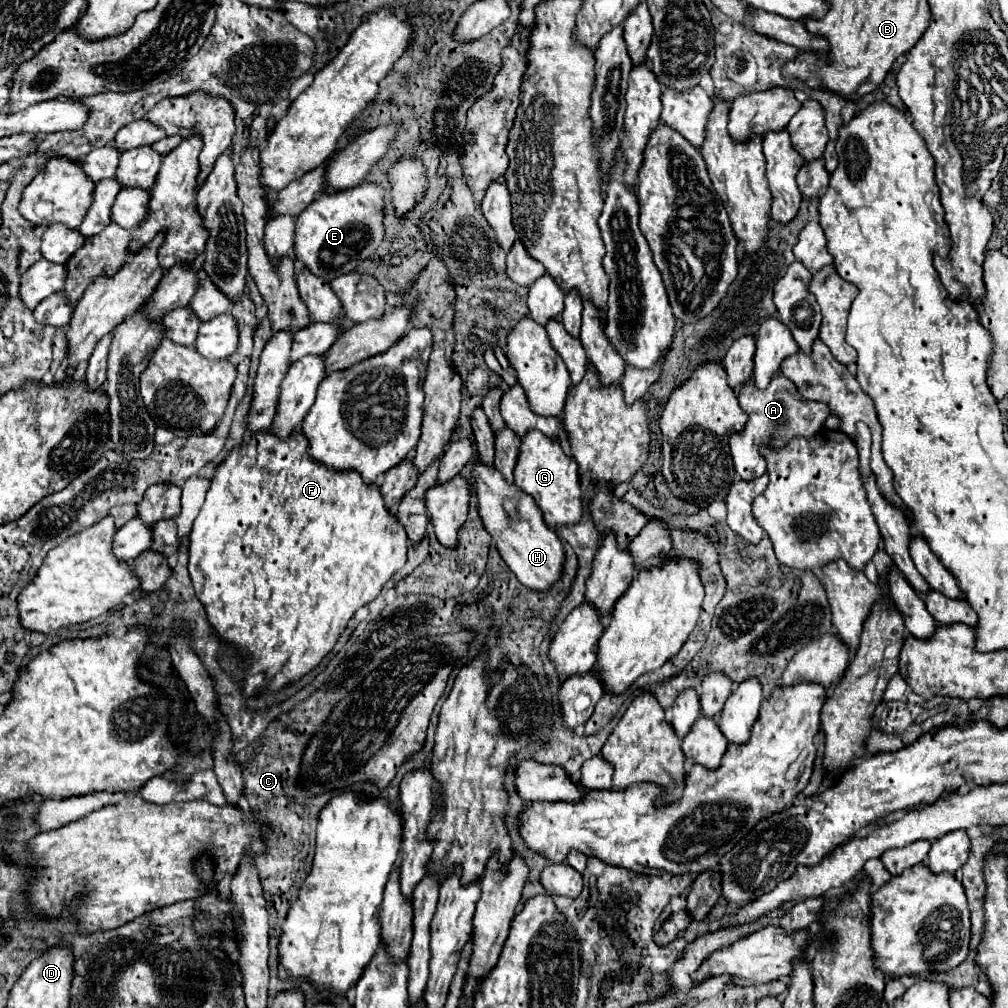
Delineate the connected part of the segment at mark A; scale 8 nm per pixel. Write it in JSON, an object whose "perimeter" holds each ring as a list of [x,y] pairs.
{"perimeter":[[[778,373],[768,383],[768,389],[756,389],[756,383],[750,379],[746,381],[738,391],[740,407],[748,413],[748,423],[740,433],[732,433],[730,437],[730,453],[734,459],[734,469],[740,479],[752,481],[766,471],[764,455],[760,453],[760,445],[772,445],[774,449],[780,449],[780,445],[786,445],[792,441],[792,437],[814,437],[828,419],[830,411],[828,405],[816,403],[816,401],[804,401],[800,397],[796,385],[784,377],[784,373]]]}

